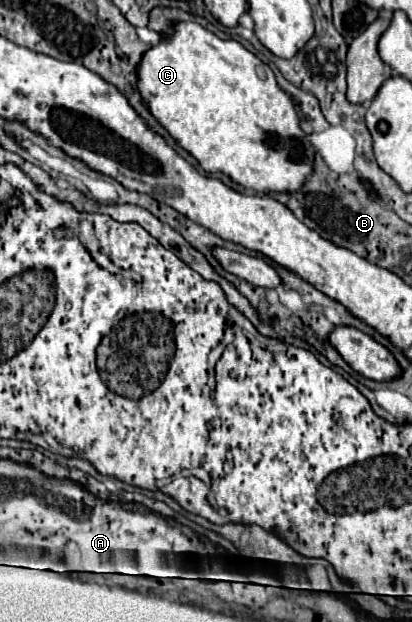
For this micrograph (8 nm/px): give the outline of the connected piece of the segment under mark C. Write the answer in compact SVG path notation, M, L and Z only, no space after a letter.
M177 23L175 33L165 35L159 45L151 47L139 65L139 93L149 105L153 117L187 149L207 173L223 173L237 185L259 193L297 193L305 177L315 169L315 155L307 133L301 129L301 117L293 97L279 89L273 71L249 53L241 43L223 41L197 23Z

